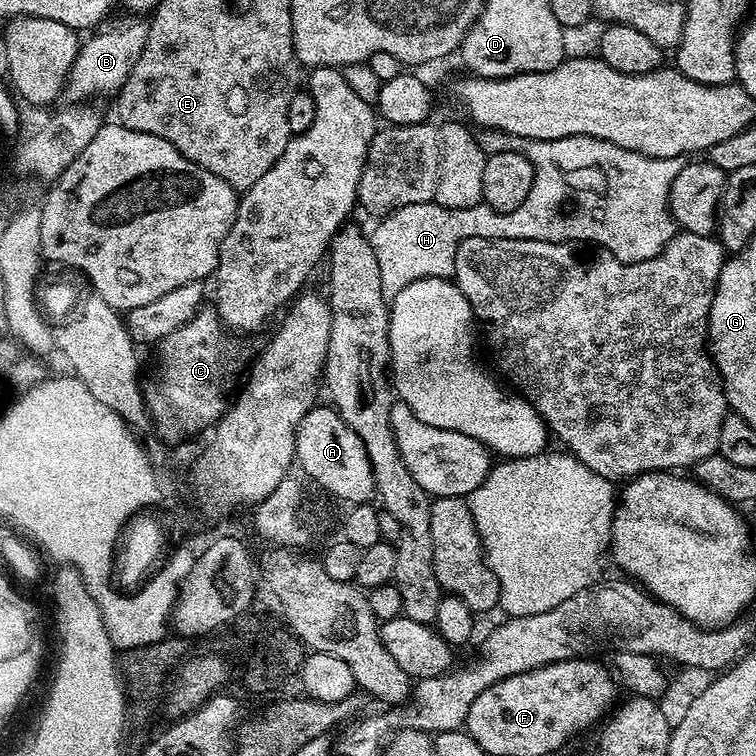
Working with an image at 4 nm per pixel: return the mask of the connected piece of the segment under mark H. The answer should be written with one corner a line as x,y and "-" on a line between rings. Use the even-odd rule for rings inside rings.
590,136
530,140
523,145
522,151
536,173
530,194
526,194
526,202
522,202
518,210
496,212
487,206
448,209
427,203
402,206
377,223
380,225
370,232
370,239
378,258
378,274
382,274
384,296
395,298
407,284
422,278
451,277
456,270
458,246
466,242
466,238
510,238
559,244
587,242
609,248
614,258
624,264
637,264
657,256
676,235
678,225
668,210
668,195
674,178
684,169
685,157
650,158

